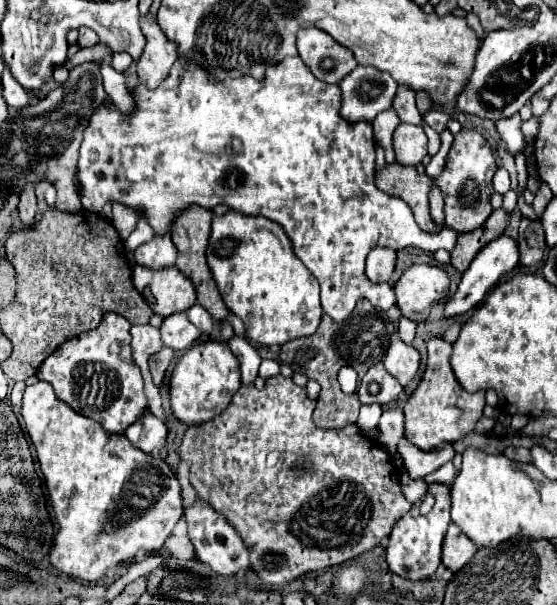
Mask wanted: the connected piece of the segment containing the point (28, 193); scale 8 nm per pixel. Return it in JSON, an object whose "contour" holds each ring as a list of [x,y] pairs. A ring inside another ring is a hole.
{"contour":[[[28,183],[22,193],[20,193],[20,203],[18,203],[18,211],[20,211],[20,219],[26,225],[34,223],[34,215],[36,215],[36,193],[34,193],[34,183]]]}

